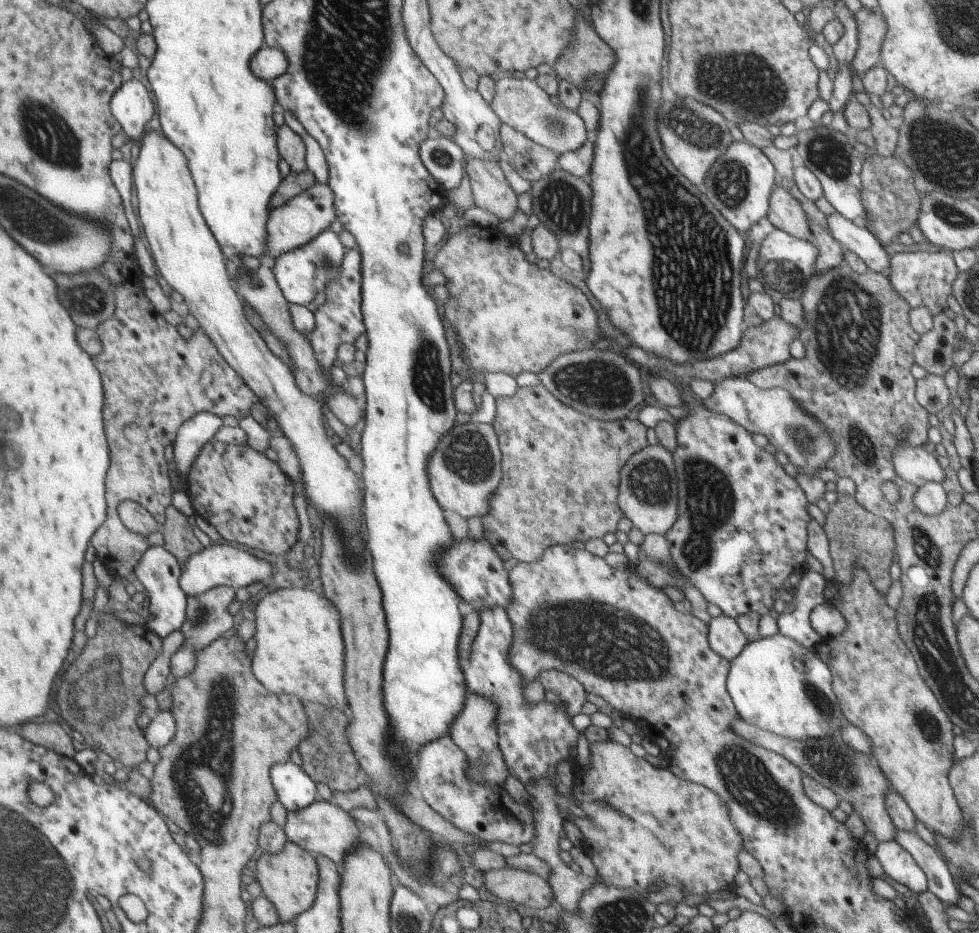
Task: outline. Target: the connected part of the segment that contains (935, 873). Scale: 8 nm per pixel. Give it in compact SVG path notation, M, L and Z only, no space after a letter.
M895 827L895 841L917 860L926 873L927 891L939 897L943 906L959 905L961 894L953 885L945 861L938 852L925 843L915 831L902 831Z

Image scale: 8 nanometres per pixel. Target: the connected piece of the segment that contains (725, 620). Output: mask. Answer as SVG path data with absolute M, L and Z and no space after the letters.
M727 615L711 617L707 627L706 637L709 640L709 648L729 662L743 650L749 641L737 626L735 619Z

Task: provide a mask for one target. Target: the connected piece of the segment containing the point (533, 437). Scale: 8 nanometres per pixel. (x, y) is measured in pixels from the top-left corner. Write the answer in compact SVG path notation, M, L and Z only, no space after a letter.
M541 384L533 388L518 386L513 396L496 398L494 403L496 413L492 426L501 451L503 482L499 481L490 498L490 512L484 514L480 521L482 538L490 543L501 559L537 562L551 545L584 543L590 538L601 538L607 532L614 533L617 522L624 516L618 505L622 466L647 446L646 428L634 414L611 422L587 417L559 402Z

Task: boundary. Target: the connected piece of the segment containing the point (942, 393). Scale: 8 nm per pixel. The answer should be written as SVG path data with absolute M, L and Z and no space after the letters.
M926 373L918 380L916 391L918 402L929 414L938 415L950 402L951 394L942 376Z

